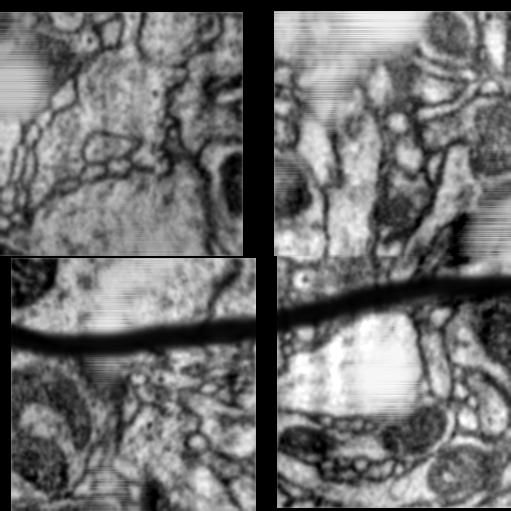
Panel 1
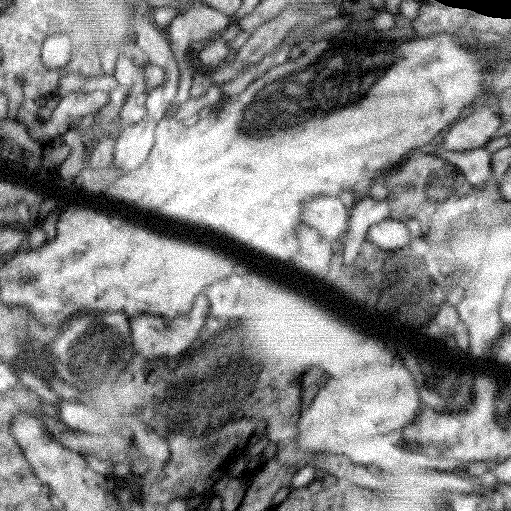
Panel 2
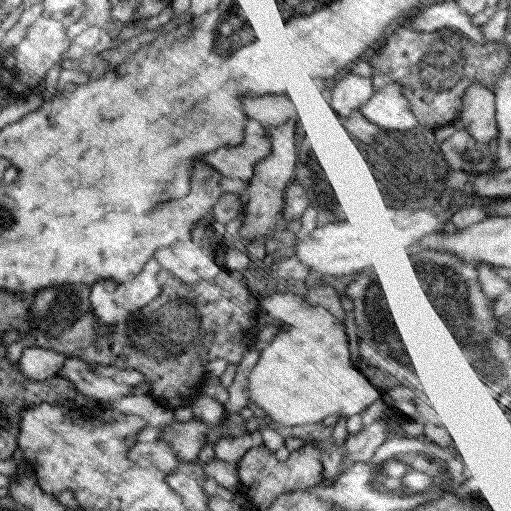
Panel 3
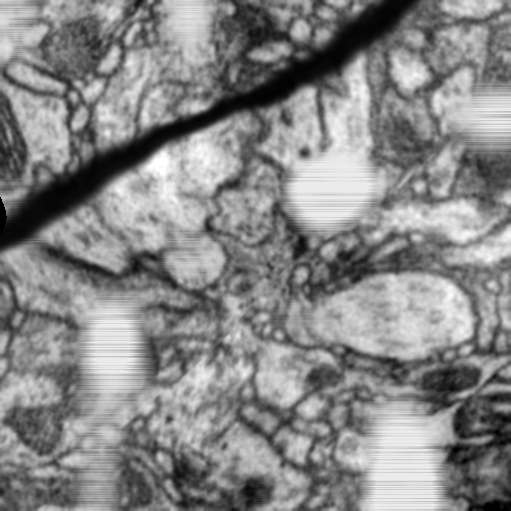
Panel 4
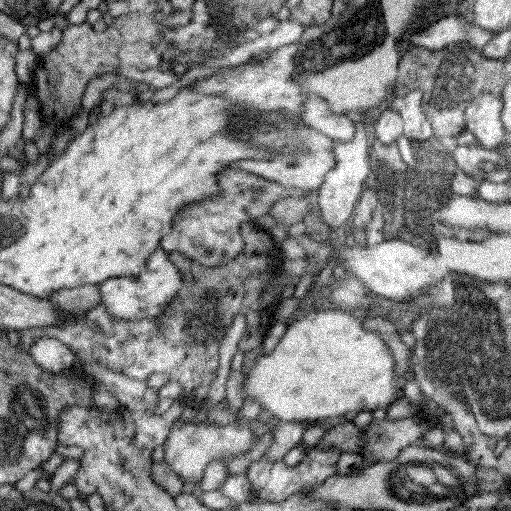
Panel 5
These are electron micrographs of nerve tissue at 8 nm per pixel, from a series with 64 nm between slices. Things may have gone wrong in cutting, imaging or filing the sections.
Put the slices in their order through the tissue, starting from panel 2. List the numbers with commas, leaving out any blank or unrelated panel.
2, 3, 5, 4, 1

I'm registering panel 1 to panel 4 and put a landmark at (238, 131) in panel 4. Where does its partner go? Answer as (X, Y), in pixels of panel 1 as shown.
(207, 226)

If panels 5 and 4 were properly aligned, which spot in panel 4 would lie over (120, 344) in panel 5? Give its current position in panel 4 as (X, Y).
(193, 311)

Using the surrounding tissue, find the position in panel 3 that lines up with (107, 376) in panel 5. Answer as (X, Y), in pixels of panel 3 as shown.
(86, 379)

